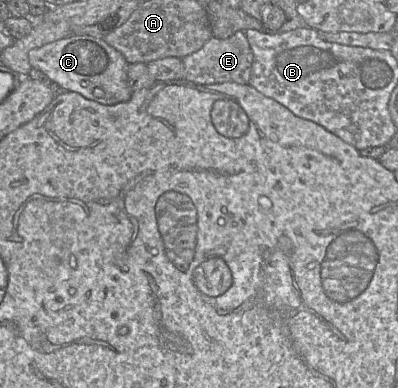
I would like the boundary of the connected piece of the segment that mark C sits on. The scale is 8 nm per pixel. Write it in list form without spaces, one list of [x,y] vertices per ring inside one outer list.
[[[70,35],[30,50],[28,59],[32,68],[42,71],[52,82],[101,104],[126,102],[132,96],[127,76],[129,63],[101,37]]]

